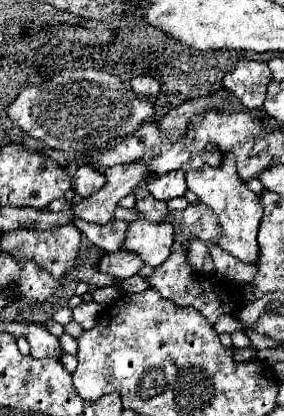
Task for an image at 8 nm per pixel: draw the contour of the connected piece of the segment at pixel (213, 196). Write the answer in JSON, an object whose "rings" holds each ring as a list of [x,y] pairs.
{"rings":[[[228,155],[226,161],[216,169],[210,165],[204,165],[196,171],[186,173],[186,183],[188,183],[188,189],[192,193],[196,193],[196,197],[206,207],[210,207],[214,211],[214,215],[218,217],[218,223],[222,229],[222,233],[216,239],[218,247],[224,249],[226,253],[238,257],[244,263],[252,263],[252,265],[258,263],[256,233],[258,233],[258,225],[262,219],[262,203],[260,203],[260,197],[238,179],[234,157]]]}

